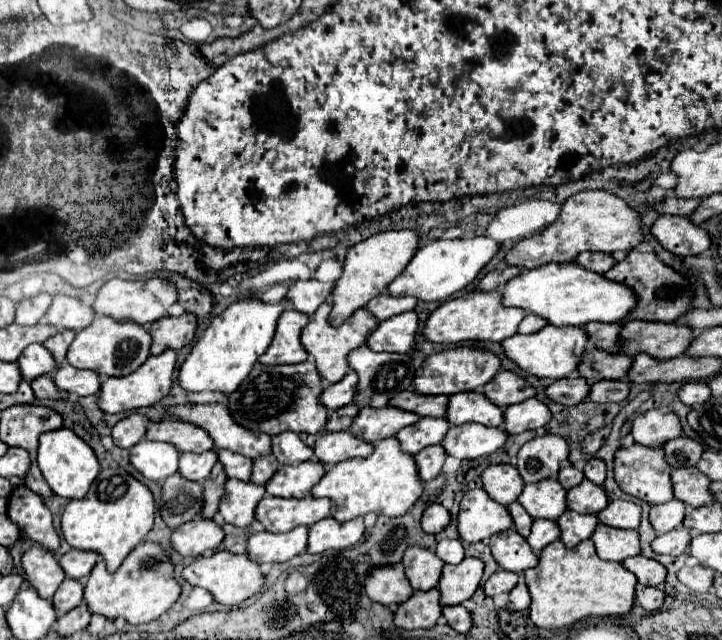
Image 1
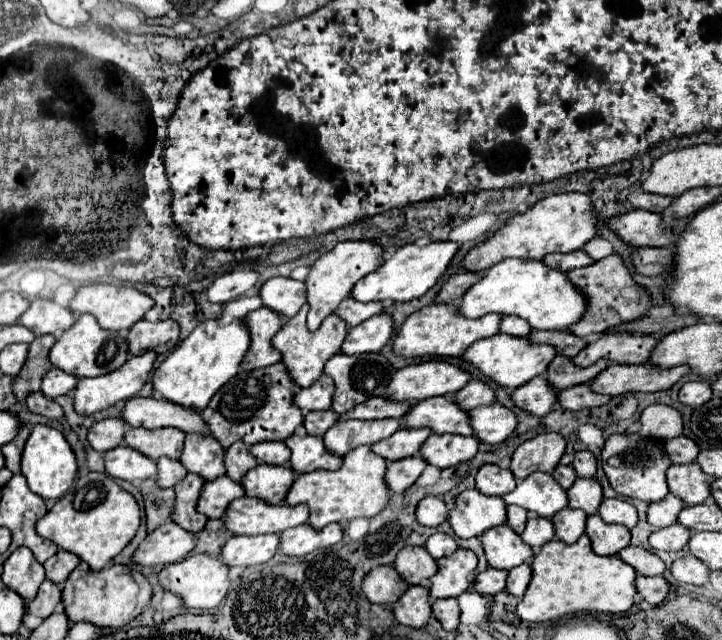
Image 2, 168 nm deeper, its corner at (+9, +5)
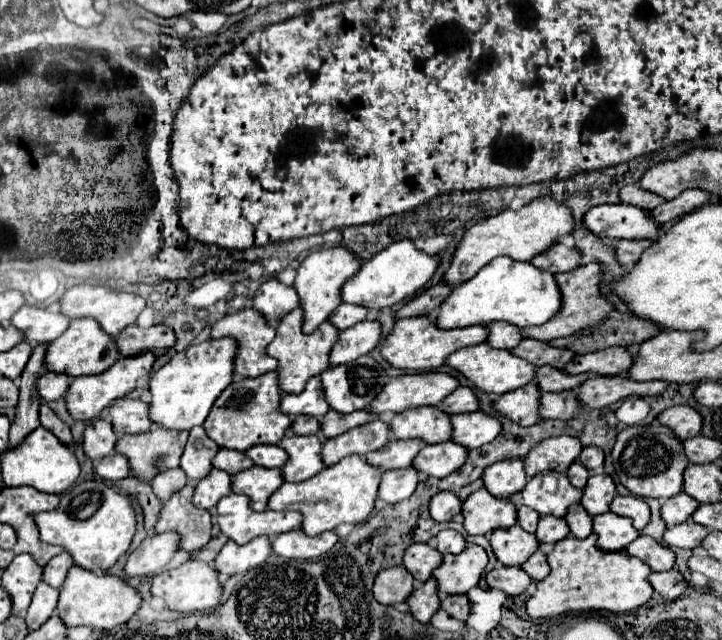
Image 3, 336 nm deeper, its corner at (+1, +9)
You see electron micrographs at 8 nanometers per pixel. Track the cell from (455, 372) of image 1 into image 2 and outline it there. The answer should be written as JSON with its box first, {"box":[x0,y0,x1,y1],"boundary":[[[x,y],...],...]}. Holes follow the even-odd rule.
{"box":[387,358,469,402],"boundary":[[[431,358],[397,370],[387,386],[387,396],[397,402],[419,402],[431,396],[455,394],[469,382],[469,378],[469,370],[441,358]]]}

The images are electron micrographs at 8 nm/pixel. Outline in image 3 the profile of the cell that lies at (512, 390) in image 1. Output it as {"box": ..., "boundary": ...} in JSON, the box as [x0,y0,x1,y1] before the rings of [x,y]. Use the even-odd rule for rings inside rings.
{"box":[439,386,479,416],"boundary":[[[459,386],[451,392],[451,396],[447,396],[439,408],[453,416],[453,414],[463,414],[463,412],[475,412],[479,408],[479,402],[477,402],[477,396],[473,392],[473,388],[467,388],[467,386]]]}

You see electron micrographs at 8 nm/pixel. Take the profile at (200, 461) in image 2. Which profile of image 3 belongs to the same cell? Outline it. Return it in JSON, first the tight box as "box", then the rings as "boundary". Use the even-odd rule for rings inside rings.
{"box":[179,428,219,480],"boundary":[[[191,428],[179,466],[189,480],[201,480],[207,476],[207,472],[211,472],[211,460],[215,452],[219,452],[219,446],[203,432],[203,428]]]}

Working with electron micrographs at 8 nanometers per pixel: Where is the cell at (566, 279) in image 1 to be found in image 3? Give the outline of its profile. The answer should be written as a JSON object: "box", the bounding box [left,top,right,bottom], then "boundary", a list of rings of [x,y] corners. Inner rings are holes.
{"box":[435,258,559,330],"boundary":[[[495,258],[487,266],[483,266],[471,280],[453,288],[453,292],[439,306],[439,314],[435,324],[443,330],[451,328],[467,328],[475,324],[491,324],[497,320],[509,322],[517,328],[539,326],[555,316],[555,308],[559,308],[559,292],[555,292],[553,274],[539,272],[531,268],[531,262],[517,262],[511,258]]]}

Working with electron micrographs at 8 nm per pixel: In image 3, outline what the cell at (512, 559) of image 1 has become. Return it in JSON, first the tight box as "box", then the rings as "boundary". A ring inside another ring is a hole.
{"box":[491,524,539,566],"boundary":[[[515,524],[511,528],[493,530],[491,546],[503,566],[521,566],[531,556],[531,552],[539,548],[539,542],[535,534],[523,532],[523,528]]]}

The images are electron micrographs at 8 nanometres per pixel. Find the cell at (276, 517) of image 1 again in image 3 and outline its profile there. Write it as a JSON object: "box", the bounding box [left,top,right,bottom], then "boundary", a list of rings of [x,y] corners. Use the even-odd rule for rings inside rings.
{"box":[215,494,299,544],"boundary":[[[227,494],[219,500],[219,504],[215,506],[217,510],[217,526],[219,530],[233,542],[237,544],[247,544],[249,540],[257,538],[257,536],[277,536],[281,532],[289,532],[289,530],[297,530],[299,528],[299,512],[273,512],[273,510],[263,510],[263,512],[255,512],[249,508],[249,500],[245,496],[239,494]]]}

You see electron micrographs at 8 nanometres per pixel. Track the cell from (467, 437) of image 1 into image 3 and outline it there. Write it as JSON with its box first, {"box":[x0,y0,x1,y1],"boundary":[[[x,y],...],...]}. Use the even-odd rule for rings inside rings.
{"box":[411,440,467,478],"boundary":[[[447,440],[443,444],[423,446],[411,466],[421,474],[433,478],[445,478],[451,472],[459,470],[465,460],[467,460],[467,450],[459,448],[459,444],[449,444]]]}

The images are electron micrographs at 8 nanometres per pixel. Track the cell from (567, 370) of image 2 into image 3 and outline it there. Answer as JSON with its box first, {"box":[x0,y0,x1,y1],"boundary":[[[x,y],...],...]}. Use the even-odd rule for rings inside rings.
{"box":[535,366,589,392],"boundary":[[[539,366],[535,370],[535,382],[537,382],[541,392],[573,390],[581,384],[583,378],[589,378],[589,376],[563,376],[561,370],[551,368],[551,366]]]}

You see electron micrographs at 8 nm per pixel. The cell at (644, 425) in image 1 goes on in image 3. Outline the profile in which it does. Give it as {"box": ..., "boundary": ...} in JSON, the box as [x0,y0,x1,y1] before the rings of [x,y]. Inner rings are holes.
{"box":[657,406,701,440],"boundary":[[[673,406],[659,414],[657,418],[663,426],[669,426],[681,440],[693,438],[701,432],[701,414],[691,406]]]}

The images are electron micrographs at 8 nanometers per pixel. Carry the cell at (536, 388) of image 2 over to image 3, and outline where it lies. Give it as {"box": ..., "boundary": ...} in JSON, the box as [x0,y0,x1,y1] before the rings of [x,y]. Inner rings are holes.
{"box":[493,382,539,426],"boundary":[[[529,382],[513,392],[499,396],[493,402],[497,416],[507,416],[519,426],[533,426],[539,420],[539,388],[535,382]]]}

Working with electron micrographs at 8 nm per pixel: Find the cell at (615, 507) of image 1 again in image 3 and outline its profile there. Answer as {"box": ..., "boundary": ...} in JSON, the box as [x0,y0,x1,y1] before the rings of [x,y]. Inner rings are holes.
{"box":[611,496,651,530],"boundary":[[[615,496],[613,504],[611,504],[611,512],[615,512],[617,516],[627,516],[633,520],[633,528],[635,530],[643,530],[649,524],[651,512],[649,506],[643,498],[637,496]]]}

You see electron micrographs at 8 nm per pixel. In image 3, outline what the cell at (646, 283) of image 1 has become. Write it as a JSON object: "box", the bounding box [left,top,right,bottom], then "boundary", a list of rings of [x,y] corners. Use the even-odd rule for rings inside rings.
{"box":[521,262,611,342],"boundary":[[[591,262],[591,264],[579,266],[571,272],[555,274],[555,282],[561,290],[561,310],[541,326],[523,328],[521,336],[523,338],[533,338],[533,340],[539,340],[539,342],[551,342],[553,338],[569,336],[571,332],[577,332],[579,328],[585,328],[585,324],[597,324],[599,320],[605,320],[607,314],[611,312],[611,304],[605,298],[601,298],[601,294],[599,294],[601,272],[603,272],[601,266],[597,262]]]}

